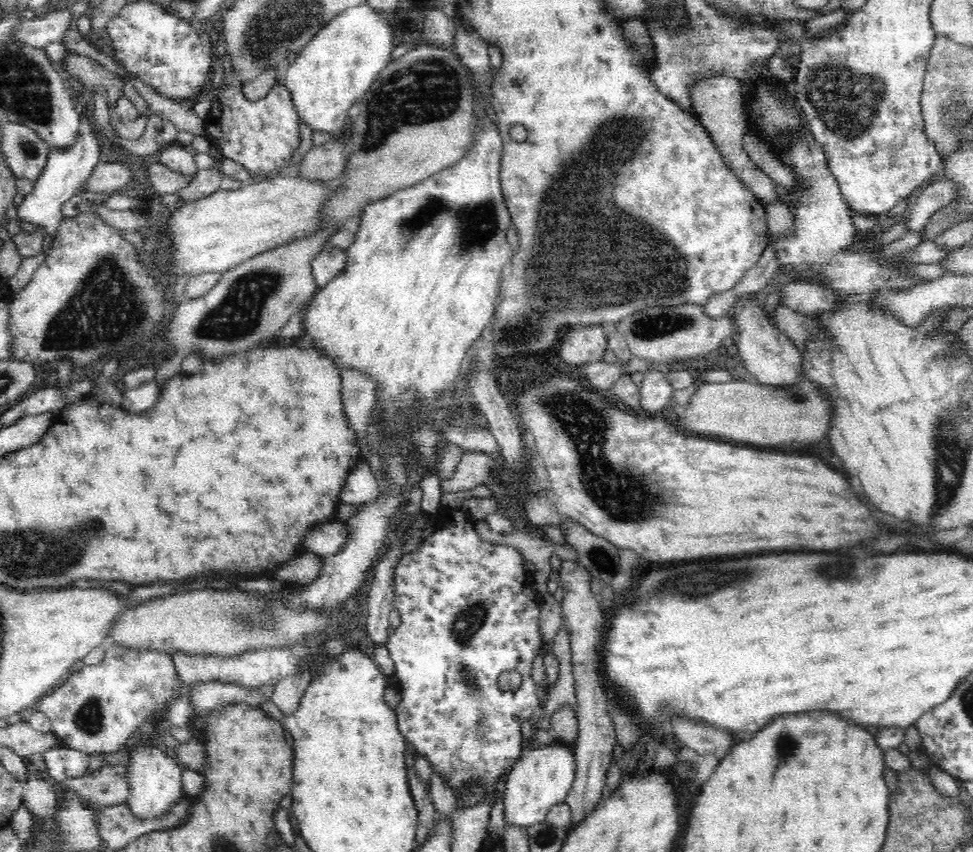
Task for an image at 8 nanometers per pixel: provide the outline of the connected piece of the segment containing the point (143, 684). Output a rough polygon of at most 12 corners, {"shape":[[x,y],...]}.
{"shape":[[112,641],[41,697],[62,746],[124,748],[180,681]]}

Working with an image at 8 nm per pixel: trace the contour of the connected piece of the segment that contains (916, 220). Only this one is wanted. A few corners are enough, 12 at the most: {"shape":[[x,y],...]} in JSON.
{"shape":[[926,185],[906,211],[906,233],[920,232],[937,210],[952,203],[956,187]]}

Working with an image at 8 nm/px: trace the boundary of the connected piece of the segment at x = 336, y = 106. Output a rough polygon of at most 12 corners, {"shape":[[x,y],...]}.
{"shape":[[369,2],[288,67],[300,120],[340,130],[396,48]]}

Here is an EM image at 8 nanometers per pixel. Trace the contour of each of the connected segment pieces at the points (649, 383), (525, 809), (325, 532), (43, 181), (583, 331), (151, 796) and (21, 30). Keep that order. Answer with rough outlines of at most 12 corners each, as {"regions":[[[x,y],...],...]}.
{"regions":[[[652,369],[641,382],[646,413],[661,413],[674,400],[667,370]],[[539,744],[509,773],[506,828],[543,823],[575,780],[575,751]],[[322,522],[300,540],[302,552],[336,554],[344,546],[344,523]],[[78,108],[76,142],[50,147],[23,222],[54,236],[62,206],[101,161],[91,109]],[[575,325],[560,340],[570,366],[601,360],[602,325]],[[136,746],[127,805],[163,819],[188,797],[184,770],[164,748]],[[65,8],[22,21],[15,38],[46,48],[63,42],[75,25]]]}

